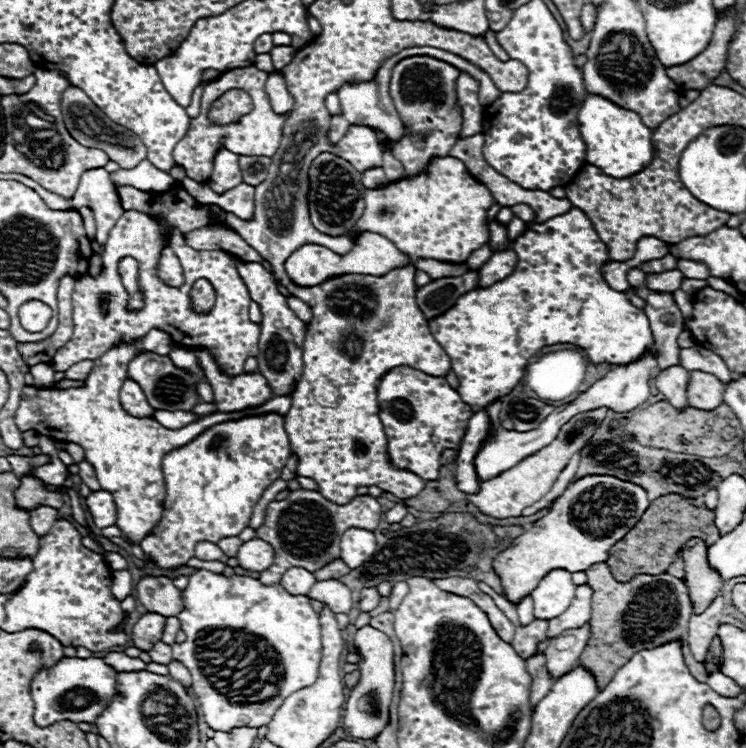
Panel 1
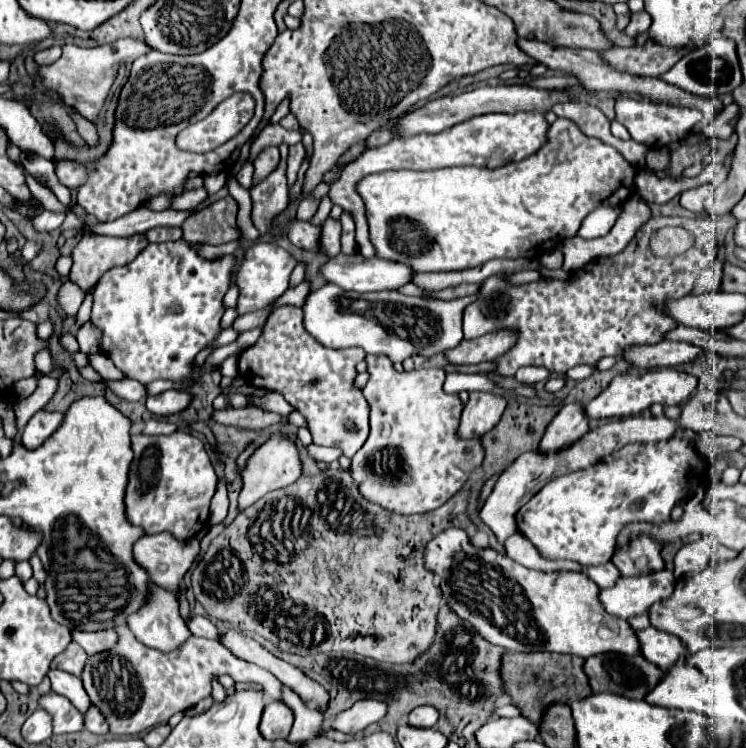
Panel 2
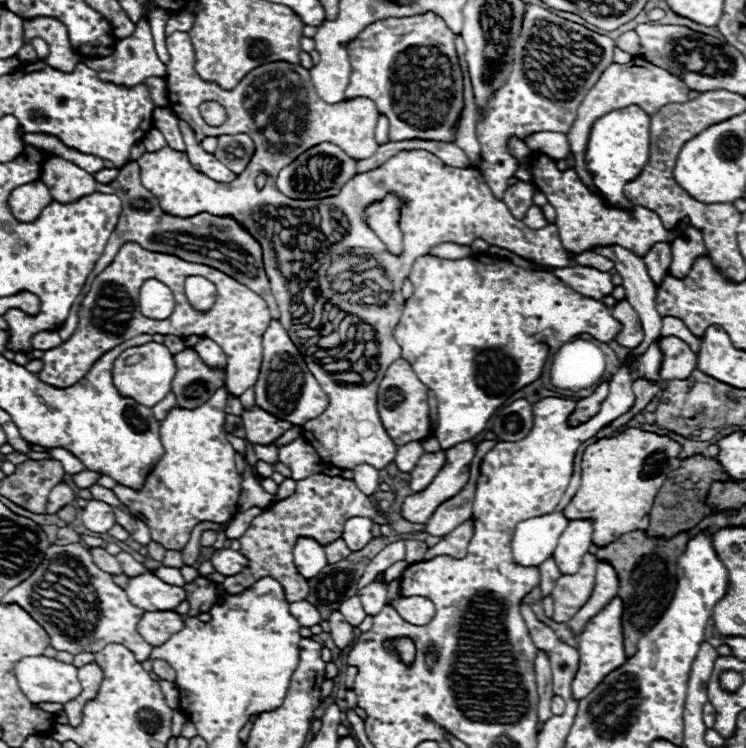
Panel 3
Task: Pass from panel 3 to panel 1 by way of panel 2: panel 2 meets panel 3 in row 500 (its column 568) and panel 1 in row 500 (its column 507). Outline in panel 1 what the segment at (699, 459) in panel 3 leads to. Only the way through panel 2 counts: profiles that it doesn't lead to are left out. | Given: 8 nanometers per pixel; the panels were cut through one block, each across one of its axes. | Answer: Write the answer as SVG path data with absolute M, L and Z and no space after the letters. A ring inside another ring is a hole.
M678 494L662 496L652 500L642 520L618 544L614 544L614 548L610 548L606 564L618 582L628 582L636 574L656 576L666 572L690 538L700 538L706 546L712 546L718 540L718 530L714 530L714 512L704 506L696 506L694 500L686 500Z

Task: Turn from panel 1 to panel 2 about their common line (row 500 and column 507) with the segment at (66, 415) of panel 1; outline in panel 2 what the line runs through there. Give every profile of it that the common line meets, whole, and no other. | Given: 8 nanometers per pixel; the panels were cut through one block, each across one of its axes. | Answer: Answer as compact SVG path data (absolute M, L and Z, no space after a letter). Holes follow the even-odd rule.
M486 114L484 118L472 118L472 122L460 122L460 126L452 126L438 134L414 134L410 138L394 138L384 146L368 148L358 160L350 162L344 170L336 186L330 190L332 204L338 204L342 210L346 210L356 224L356 242L358 252L364 254L364 258L374 256L372 244L368 242L368 224L366 224L366 208L358 194L354 184L376 172L384 170L434 170L434 168L446 168L446 166L477 166L496 168L504 166L508 162L524 160L534 150L540 150L540 146L546 142L546 130L548 122L542 114Z

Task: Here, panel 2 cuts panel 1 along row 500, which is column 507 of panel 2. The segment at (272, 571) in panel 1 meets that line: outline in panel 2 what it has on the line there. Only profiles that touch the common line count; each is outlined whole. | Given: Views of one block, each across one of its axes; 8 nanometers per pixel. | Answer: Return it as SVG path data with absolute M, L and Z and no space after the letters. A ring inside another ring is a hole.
M652 216L644 222L638 232L634 234L632 242L614 256L600 256L588 262L588 266L576 270L568 280L536 280L528 284L514 286L506 280L508 274L500 274L482 282L478 290L478 298L464 308L464 338L472 340L490 332L498 330L512 330L518 334L516 344L502 356L494 360L496 374L504 378L512 378L518 368L522 366L542 366L552 374L566 374L570 368L578 364L596 366L604 356L620 356L620 350L628 344L656 344L664 338L664 334L676 328L672 318L664 318L664 314L656 314L648 302L660 302L660 298L682 298L694 290L694 282L698 274L716 260L718 246L714 234L706 234L710 226L706 226L706 218L666 218L666 216ZM664 226L682 226L696 236L694 248L684 252L682 256L674 258L658 258L650 252L648 240L650 234Z

